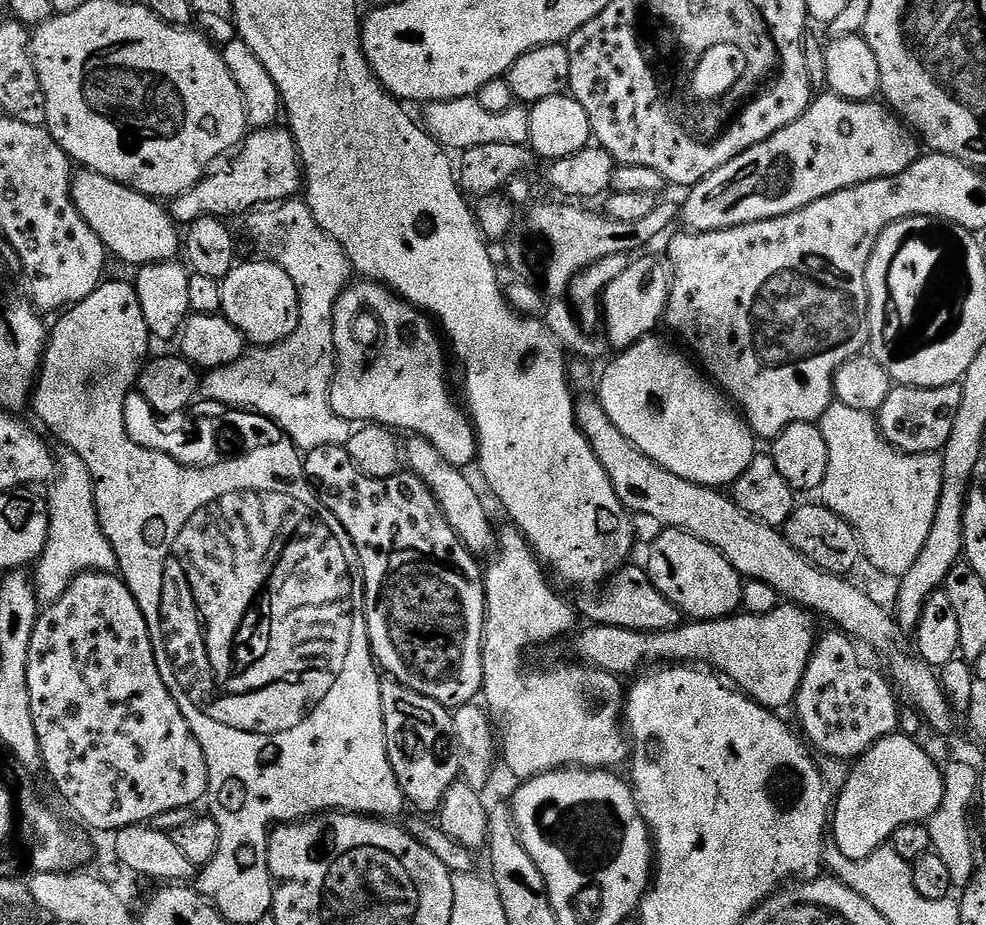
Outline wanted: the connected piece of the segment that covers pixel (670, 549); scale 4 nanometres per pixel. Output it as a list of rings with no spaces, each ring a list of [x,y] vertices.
[[[664,530],[661,533],[648,552],[646,571],[654,586],[662,590],[666,598],[670,598],[674,607],[692,622],[720,620],[724,616],[739,613],[744,598],[745,581],[734,570],[734,566],[726,562],[724,555],[714,550],[714,546],[685,532]]]

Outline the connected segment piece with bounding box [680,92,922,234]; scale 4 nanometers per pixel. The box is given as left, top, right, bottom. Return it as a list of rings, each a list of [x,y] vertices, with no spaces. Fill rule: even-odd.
[[[821,93],[790,126],[693,185],[680,210],[681,223],[694,234],[753,224],[785,216],[840,189],[904,173],[922,154],[919,141],[887,105],[876,103]]]

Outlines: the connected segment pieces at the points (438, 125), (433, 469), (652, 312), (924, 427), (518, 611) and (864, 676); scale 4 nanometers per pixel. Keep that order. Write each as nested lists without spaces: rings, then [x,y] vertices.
[[[475,96],[457,100],[434,100],[423,109],[423,127],[440,143],[445,150],[465,152],[474,146],[490,146],[493,142],[503,142],[506,146],[527,145],[530,138],[530,118],[528,108],[514,106],[502,114],[490,114],[478,106]]]
[[[413,435],[409,444],[405,443],[402,448],[402,460],[407,471],[411,475],[417,476],[426,482],[426,486],[434,494],[434,498],[440,504],[444,516],[452,523],[452,528],[461,537],[466,538],[466,543],[473,553],[491,553],[494,548],[494,532],[488,529],[488,516],[480,512],[484,504],[480,501],[480,496],[468,485],[468,480],[463,476],[461,469],[457,465],[446,462],[442,454],[423,436]]]
[[[663,259],[636,260],[628,270],[610,282],[602,297],[602,332],[609,349],[623,350],[653,335],[668,311],[672,270]]]
[[[952,386],[947,388],[893,387],[886,402],[882,402],[878,413],[880,435],[908,456],[921,456],[927,452],[939,453],[950,438],[952,413],[959,405],[959,391]]]
[[[508,522],[505,523],[505,525],[505,528],[502,529],[501,532],[498,532],[498,547],[491,557],[491,559],[493,558],[492,565],[490,565],[489,568],[487,565],[486,571],[484,572],[484,649],[482,650],[482,674],[484,675],[482,700],[486,705],[487,711],[491,713],[499,723],[500,720],[504,723],[504,736],[502,732],[503,767],[505,764],[505,766],[517,776],[517,781],[523,782],[531,780],[533,776],[543,776],[546,772],[563,770],[569,766],[579,766],[584,770],[608,770],[616,766],[612,764],[620,764],[623,760],[625,763],[630,756],[630,744],[626,739],[625,725],[622,723],[626,703],[626,688],[625,685],[620,685],[623,683],[621,683],[617,677],[613,676],[611,672],[603,672],[602,669],[593,668],[591,666],[581,666],[579,663],[576,663],[577,665],[564,664],[561,668],[536,668],[533,672],[523,672],[523,670],[520,669],[524,664],[524,651],[526,651],[527,648],[536,648],[539,644],[548,644],[551,640],[556,640],[559,636],[566,635],[567,632],[571,630],[572,623],[575,622],[577,613],[574,611],[574,608],[574,613],[572,613],[571,606],[548,585],[549,577],[542,571],[542,565],[540,561],[536,559],[535,552],[529,548],[528,541],[524,539],[524,535],[516,529],[515,524]]]
[[[839,630],[831,631],[825,636],[823,633],[816,641],[816,647],[812,650],[812,657],[808,659],[806,674],[802,678],[794,701],[794,709],[796,708],[796,716],[800,719],[801,729],[799,728],[799,731],[803,739],[817,753],[818,751],[825,752],[826,755],[833,756],[836,760],[856,762],[861,756],[866,755],[878,741],[901,731],[900,708],[896,705],[898,696],[885,673],[884,677],[882,673],[875,672],[870,665],[860,661],[853,637]]]

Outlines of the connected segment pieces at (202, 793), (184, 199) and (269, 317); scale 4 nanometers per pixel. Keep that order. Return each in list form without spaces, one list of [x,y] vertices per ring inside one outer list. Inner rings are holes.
[[[83,572],[61,596],[58,602],[49,605],[36,620],[31,639],[30,662],[27,666],[27,681],[30,689],[30,711],[34,714],[34,730],[38,732],[38,746],[43,771],[48,771],[60,796],[76,811],[76,816],[84,824],[97,828],[100,832],[115,834],[122,828],[135,824],[155,821],[158,814],[170,810],[192,808],[203,801],[208,794],[208,767],[202,746],[194,738],[178,702],[170,694],[162,674],[158,674],[158,662],[154,658],[154,646],[146,618],[130,590],[119,575],[110,572]]]
[[[273,126],[249,131],[232,158],[232,165],[225,172],[213,171],[171,201],[170,211],[177,225],[187,226],[207,216],[243,217],[261,206],[275,206],[291,200],[299,193],[296,191],[301,191],[300,151],[287,127]]]
[[[261,258],[261,260],[252,260],[249,264],[237,263],[230,270],[230,274],[224,277],[220,289],[222,290],[220,312],[244,335],[249,345],[281,344],[286,338],[290,338],[290,334],[294,334],[294,330],[298,330],[300,321],[298,290],[294,290],[294,282],[290,282],[290,274],[286,274],[282,266],[273,264],[271,260]]]

